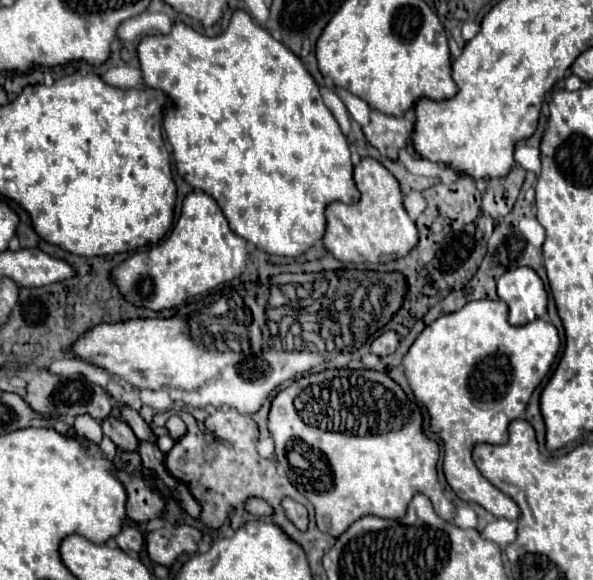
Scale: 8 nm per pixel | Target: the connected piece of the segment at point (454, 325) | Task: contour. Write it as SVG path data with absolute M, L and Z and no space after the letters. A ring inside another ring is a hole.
M472 300L456 312L442 314L432 324L426 324L418 338L412 342L402 358L406 380L414 392L414 398L426 406L430 416L430 430L444 442L444 476L456 496L464 502L476 502L498 518L516 520L520 514L518 504L490 484L472 462L472 446L476 442L504 444L508 440L508 424L524 414L534 388L546 378L550 366L558 354L560 338L556 328L546 320L534 320L524 326L508 324L508 308L502 300ZM488 398L488 410L482 406Z

